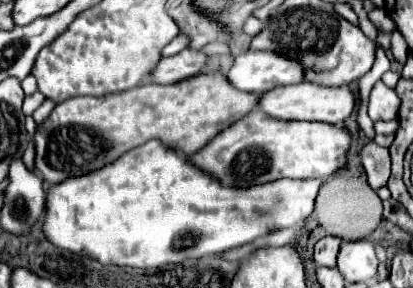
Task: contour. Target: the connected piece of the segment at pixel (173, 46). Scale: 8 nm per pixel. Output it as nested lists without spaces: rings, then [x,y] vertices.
[[[183,35],[175,37],[175,39],[173,39],[165,49],[163,49],[163,57],[169,57],[169,55],[175,55],[175,53],[183,51],[183,49],[187,47],[187,43],[189,43],[189,39],[187,39],[187,37],[183,37]]]

